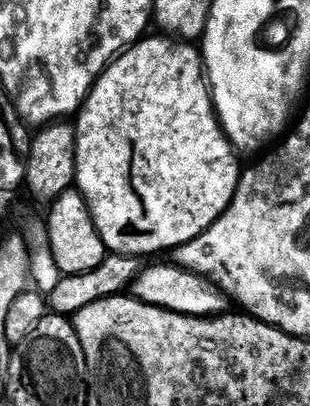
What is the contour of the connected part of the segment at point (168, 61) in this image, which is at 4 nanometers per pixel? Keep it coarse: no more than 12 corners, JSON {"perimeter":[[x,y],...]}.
{"perimeter":[[145,37],[74,119],[105,248],[198,237],[242,163],[191,42]]}

